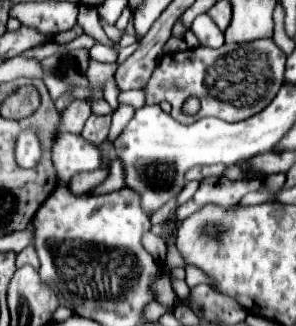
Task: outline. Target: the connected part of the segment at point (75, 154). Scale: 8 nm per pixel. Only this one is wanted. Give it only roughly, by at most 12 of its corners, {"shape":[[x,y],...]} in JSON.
{"shape":[[60,133],[52,159],[58,183],[100,169],[104,151],[80,133]]}

